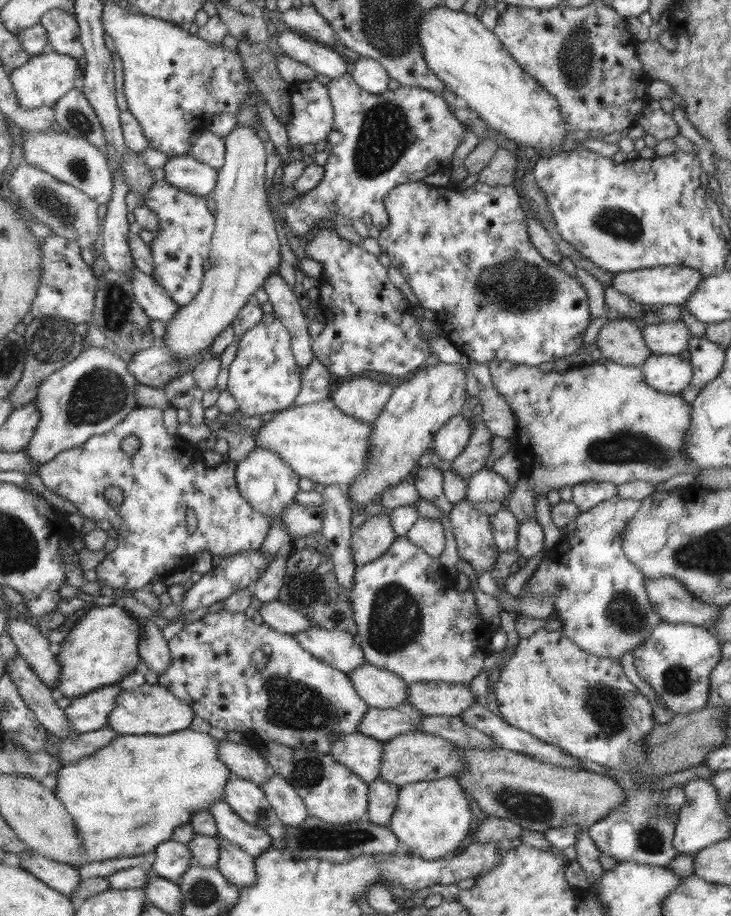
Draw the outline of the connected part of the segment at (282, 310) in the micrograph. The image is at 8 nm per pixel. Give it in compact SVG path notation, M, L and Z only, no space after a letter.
M279 273L266 279L262 288L268 295L274 314L290 333L292 354L302 374L314 356L311 349L312 336L308 332L309 319L298 303L298 295L290 290Z

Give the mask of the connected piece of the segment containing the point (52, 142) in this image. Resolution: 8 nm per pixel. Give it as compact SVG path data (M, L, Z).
M54 128L50 130L38 130L26 133L28 139L24 144L24 155L26 166L40 167L40 170L56 177L63 183L70 184L78 190L84 192L99 205L108 204L112 196L112 169L108 166L107 156L96 146L89 144L83 137L70 137L68 133L57 131Z

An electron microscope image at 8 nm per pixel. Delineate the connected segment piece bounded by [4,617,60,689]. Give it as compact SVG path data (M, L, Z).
M24 617L18 620L8 618L5 628L4 633L16 643L20 657L28 662L48 688L56 688L56 684L60 682L60 661L50 651L47 637Z

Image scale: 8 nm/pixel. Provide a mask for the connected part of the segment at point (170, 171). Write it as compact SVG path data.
M190 154L172 157L162 168L164 178L172 185L196 196L211 196L216 186L217 170L195 160Z

